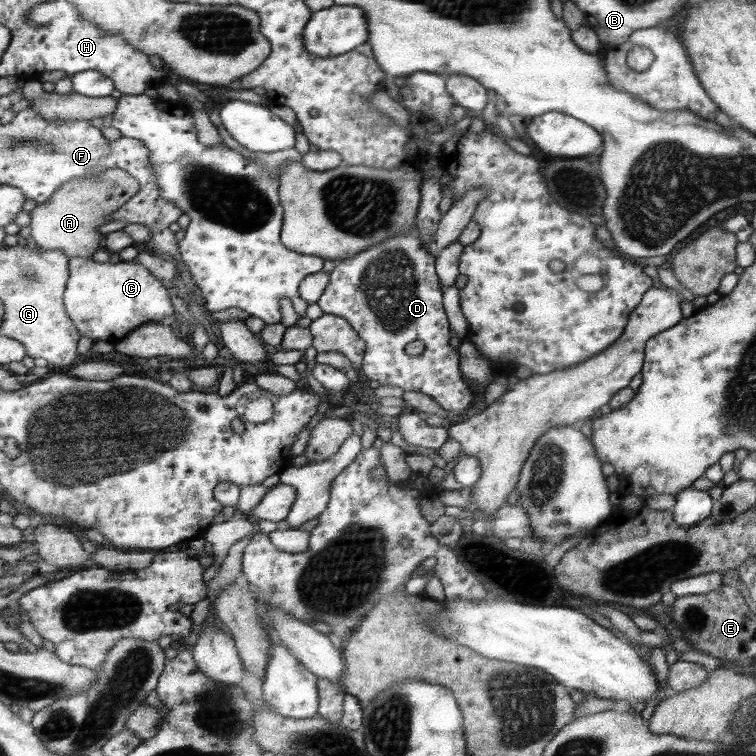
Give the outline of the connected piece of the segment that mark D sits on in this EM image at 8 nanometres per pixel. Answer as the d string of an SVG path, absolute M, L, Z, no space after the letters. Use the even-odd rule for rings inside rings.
M416 229L401 232L360 255L336 262L329 274L328 286L317 303L323 314L348 320L366 341L363 371L370 381L427 395L444 410L460 414L472 406L474 392L462 380L458 350L450 348L450 328L442 308L436 260L424 240ZM416 340L424 342L424 352L416 357L408 356L404 346Z

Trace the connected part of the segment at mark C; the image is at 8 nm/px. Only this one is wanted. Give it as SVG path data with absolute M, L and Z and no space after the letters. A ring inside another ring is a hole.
M79 257L72 259L71 271L65 295L67 311L83 336L114 344L142 325L175 314L166 287L134 261L110 264Z

